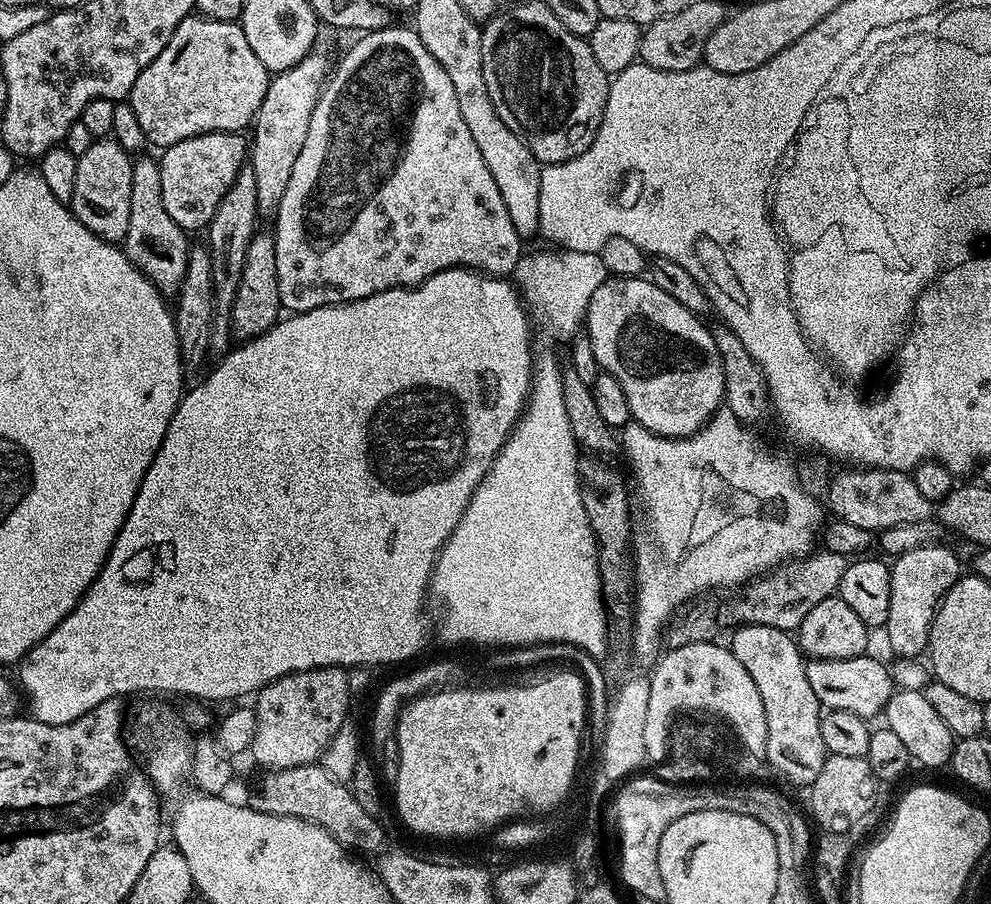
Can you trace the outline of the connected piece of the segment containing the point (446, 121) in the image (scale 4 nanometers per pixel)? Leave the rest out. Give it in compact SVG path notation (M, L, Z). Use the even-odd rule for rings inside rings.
M396 27L380 28L377 32L366 32L359 37L360 41L341 58L340 65L337 68L335 65L320 94L320 101L314 106L314 114L310 114L310 130L306 130L306 142L302 142L302 151L294 161L290 182L286 182L286 194L282 194L282 202L274 214L278 294L281 305L289 313L345 304L391 288L410 288L447 268L467 266L490 276L508 278L513 275L522 255L522 238L518 230L514 230L514 222L510 222L510 210L506 210L506 202L502 202L502 193L482 158L482 150L478 150L470 129L462 119L462 109L458 107L458 97L454 94L450 77L446 70L442 70L442 66L438 66L434 54L422 46L422 38L418 38L415 30L411 27Z

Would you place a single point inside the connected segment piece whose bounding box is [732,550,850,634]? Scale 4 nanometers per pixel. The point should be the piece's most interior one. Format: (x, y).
(780, 598)

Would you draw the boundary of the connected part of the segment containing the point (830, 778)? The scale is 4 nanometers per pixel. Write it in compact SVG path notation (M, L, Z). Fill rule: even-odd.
M846 754L828 755L824 759L822 771L810 785L812 792L812 816L820 830L827 832L846 832L852 830L861 817L869 813L878 801L876 795L878 781L870 762L863 756L846 758Z

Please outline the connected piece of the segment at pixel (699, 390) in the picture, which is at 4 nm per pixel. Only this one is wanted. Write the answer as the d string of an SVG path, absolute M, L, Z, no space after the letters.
M609 278L589 300L586 333L594 358L622 386L622 394L630 402L631 419L659 436L693 436L725 403L724 357L718 354L712 328L700 320L697 313L686 310L682 302L674 302L666 290L658 290L647 278Z

